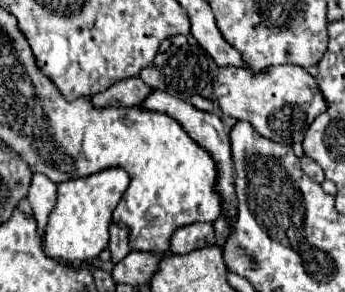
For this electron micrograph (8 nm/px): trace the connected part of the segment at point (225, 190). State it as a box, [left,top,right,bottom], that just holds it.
[140,89,234,213]

